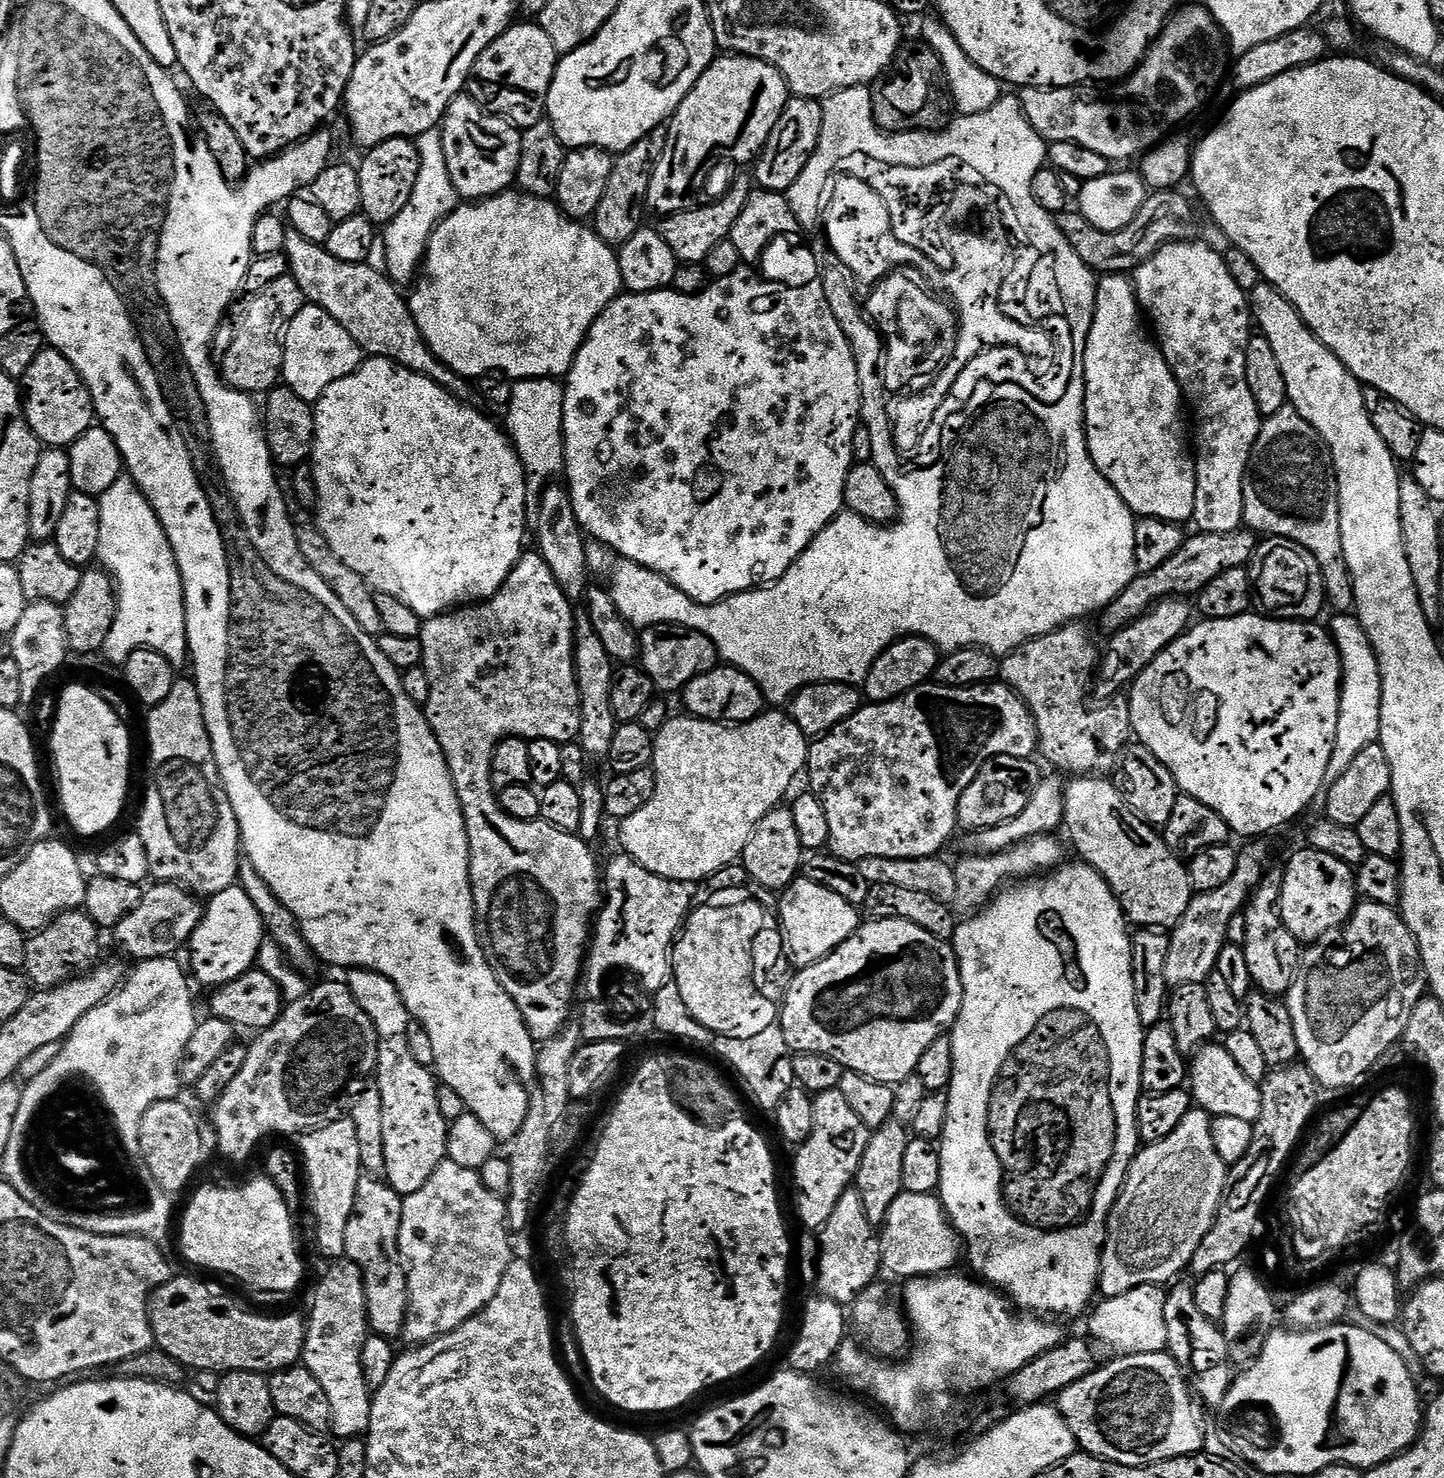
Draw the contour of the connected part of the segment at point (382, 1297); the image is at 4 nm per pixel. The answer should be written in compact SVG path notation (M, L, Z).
M361 1175L354 1198L354 1210L346 1222L344 1256L356 1266L364 1279L368 1327L375 1335L396 1338L404 1331L404 1319L408 1309L408 1274L394 1255L404 1197L399 1196L383 1179Z

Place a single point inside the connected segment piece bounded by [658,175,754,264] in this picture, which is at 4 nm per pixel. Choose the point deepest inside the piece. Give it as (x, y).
(691, 234)

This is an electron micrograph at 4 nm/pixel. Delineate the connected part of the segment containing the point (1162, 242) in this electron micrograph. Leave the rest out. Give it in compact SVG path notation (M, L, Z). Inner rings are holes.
M1149 191L1142 202L1142 210L1122 230L1107 232L1098 230L1079 210L1065 210L1056 216L1058 230L1070 242L1074 254L1086 262L1091 272L1097 274L1131 274L1146 258L1150 258L1162 246L1177 244L1187 240L1196 240L1201 235L1202 220L1196 217L1196 208L1183 196L1183 191Z

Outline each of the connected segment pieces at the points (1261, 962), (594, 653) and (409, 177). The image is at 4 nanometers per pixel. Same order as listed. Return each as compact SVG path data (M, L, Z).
M1279 871L1263 877L1248 898L1242 913L1244 922L1244 943L1246 962L1250 969L1253 985L1267 996L1287 997L1290 986L1296 977L1296 969L1300 967L1302 944L1286 930L1280 917L1280 882Z
M587 615L576 616L576 649L574 650L574 666L576 681L580 695L580 735L578 743L584 749L585 757L607 757L610 742L614 742L617 720L610 706L610 690L614 675L614 662L606 654L598 634L594 634L594 626L590 626Z
M411 139L387 140L378 146L367 149L363 153L364 161L359 161L358 171L362 182L363 215L373 224L383 226L389 224L410 202L410 194L414 194L414 182L418 182L418 166L420 155Z

